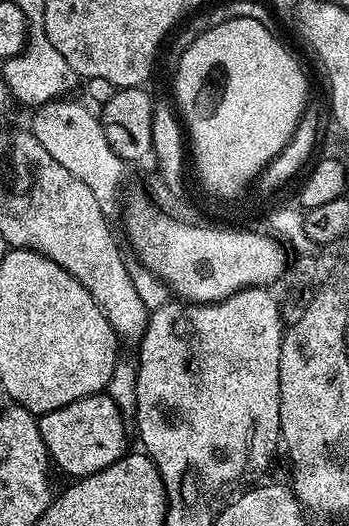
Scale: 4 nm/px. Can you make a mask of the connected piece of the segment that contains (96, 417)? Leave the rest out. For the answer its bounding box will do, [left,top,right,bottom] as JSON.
[37,392,126,480]

